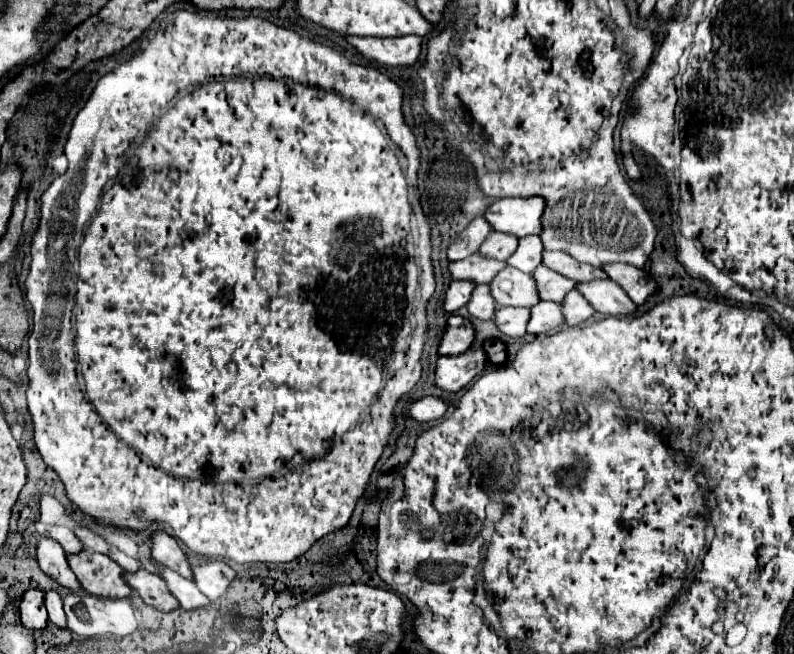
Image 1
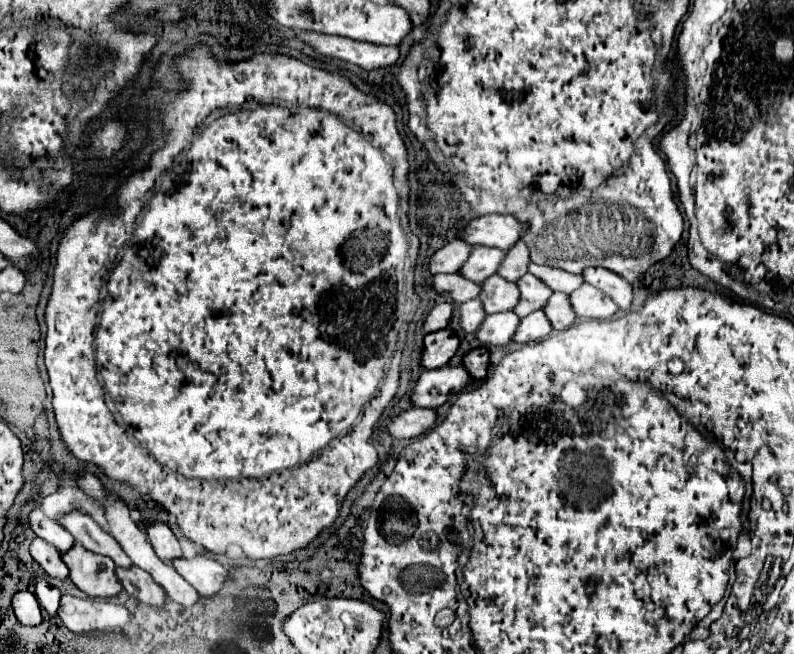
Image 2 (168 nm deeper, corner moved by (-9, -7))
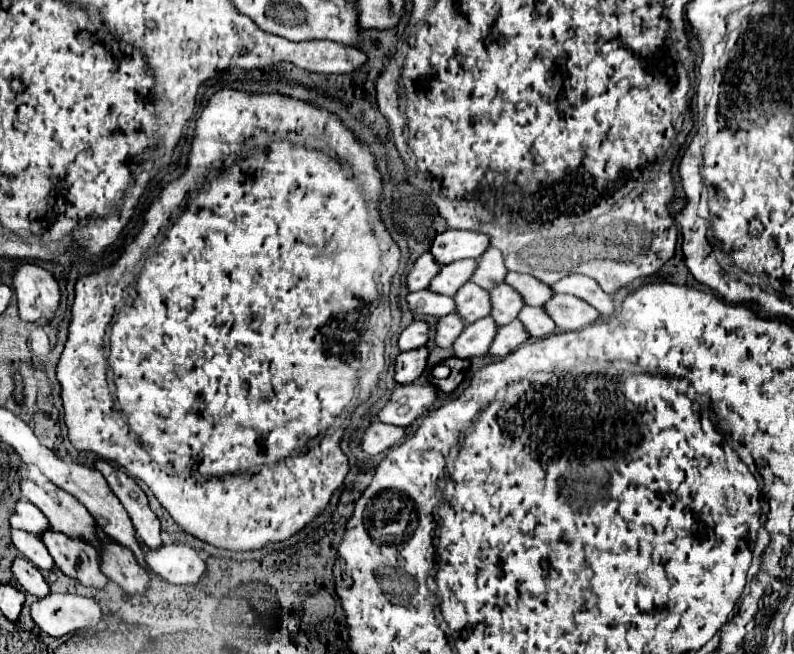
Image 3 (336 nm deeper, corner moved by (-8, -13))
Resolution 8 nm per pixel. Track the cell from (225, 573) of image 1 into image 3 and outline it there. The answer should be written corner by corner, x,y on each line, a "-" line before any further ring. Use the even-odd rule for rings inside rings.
140,542
146,566
170,584
198,584
206,572
206,562
194,548
184,544
162,544
156,550

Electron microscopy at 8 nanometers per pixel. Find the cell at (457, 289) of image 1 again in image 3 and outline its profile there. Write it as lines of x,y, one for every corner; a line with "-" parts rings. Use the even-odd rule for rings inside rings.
418,320
418,322
412,322
408,328
402,330
402,334
398,338
398,350
400,352
416,350
416,348
424,346
426,342
428,342
428,324

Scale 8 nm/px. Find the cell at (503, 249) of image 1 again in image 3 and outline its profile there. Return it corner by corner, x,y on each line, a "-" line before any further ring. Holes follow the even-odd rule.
460,260
460,262
452,262
448,266
440,268
440,274
436,274
436,278
432,278
428,290
436,292
436,294
444,294
444,296
454,296
456,290
470,280
472,272
476,270
476,260

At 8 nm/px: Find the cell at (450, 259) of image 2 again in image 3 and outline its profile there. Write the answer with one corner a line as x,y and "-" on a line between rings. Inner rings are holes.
428,252
422,254
422,256
414,262
410,274
406,276
406,290
408,290
408,292
424,290
438,272
440,272
440,264
436,264
434,258
432,258

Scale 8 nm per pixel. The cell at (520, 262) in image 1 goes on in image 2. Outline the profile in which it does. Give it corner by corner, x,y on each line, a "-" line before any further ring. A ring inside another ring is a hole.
517,242
511,250
507,250
507,258
503,260
501,268
499,268
499,276
515,282
519,280
523,274
527,274
527,266
531,262
531,256
529,256
529,248
527,244
523,242

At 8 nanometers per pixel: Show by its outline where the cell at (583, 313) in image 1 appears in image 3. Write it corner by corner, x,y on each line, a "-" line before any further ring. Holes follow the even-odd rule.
524,306
518,314
518,320
530,334
530,338
544,338
556,330
552,318
540,306

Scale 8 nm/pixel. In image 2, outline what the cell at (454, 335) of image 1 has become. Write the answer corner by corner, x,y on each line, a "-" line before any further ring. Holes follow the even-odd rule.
437,330
425,336
425,352
423,352
423,366
425,368
441,368
445,366
455,352
459,350
459,338
453,330

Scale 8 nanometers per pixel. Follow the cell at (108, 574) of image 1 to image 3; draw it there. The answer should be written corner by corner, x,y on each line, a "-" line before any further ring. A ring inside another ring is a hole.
52,528
44,530
42,542
64,574
80,580
88,588
104,588
108,578
100,572
100,556
94,546
68,538

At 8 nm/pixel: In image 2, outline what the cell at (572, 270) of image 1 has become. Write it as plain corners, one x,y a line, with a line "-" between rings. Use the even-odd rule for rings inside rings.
529,264
529,272
533,276
537,276
539,280
543,280
555,292
567,292
569,294
569,292
573,292
579,286
585,284
585,280
581,280
581,274
563,272
561,268
549,268
549,266
541,266
541,264

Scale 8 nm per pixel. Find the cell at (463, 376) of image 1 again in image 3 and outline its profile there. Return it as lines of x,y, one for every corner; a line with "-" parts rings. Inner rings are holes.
432,384
396,386
390,400
376,414
376,418
378,422
392,424
392,426
410,426
434,404
436,396
438,396
438,390

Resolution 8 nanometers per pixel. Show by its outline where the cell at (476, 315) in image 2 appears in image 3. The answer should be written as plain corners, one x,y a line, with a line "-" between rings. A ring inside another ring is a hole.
448,314
448,316
440,318
436,324
436,336
434,336
436,346
450,348
452,342
456,340
456,334
460,334
462,330
464,330
464,322
460,318
456,318
456,314

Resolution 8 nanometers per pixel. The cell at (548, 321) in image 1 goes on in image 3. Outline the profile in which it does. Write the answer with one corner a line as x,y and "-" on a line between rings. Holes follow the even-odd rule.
514,320
506,326
498,326
496,330
496,338
488,350
488,356
496,356
496,358
502,358
502,356
508,356
512,350
516,350
520,344
524,344
528,340
528,332
524,330
524,326

